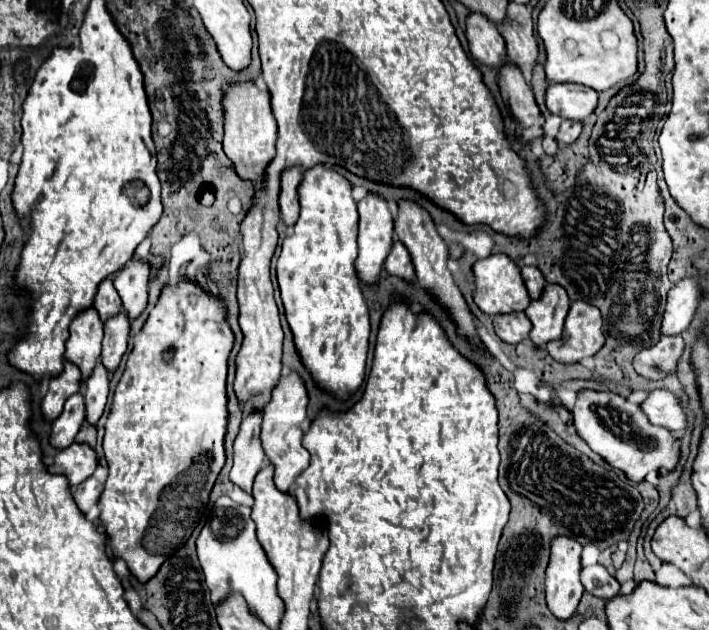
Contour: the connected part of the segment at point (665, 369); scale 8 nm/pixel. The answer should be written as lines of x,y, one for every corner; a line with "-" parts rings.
662,335
654,347
644,349
634,357
634,369
646,379
664,379
670,371
676,369
676,361
682,351
682,335

